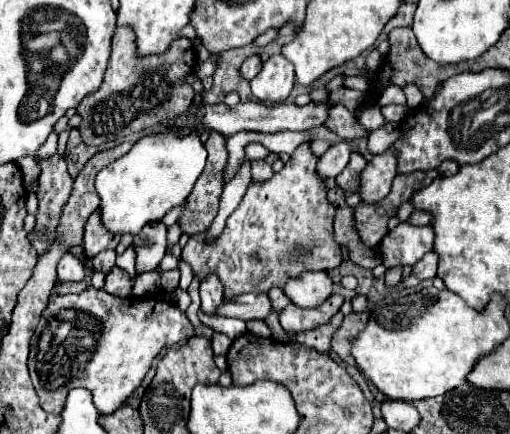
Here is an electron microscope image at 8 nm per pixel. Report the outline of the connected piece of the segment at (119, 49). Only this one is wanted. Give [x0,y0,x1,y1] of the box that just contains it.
[77,27,195,145]

